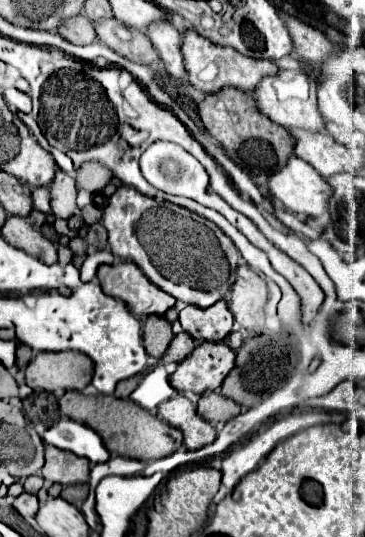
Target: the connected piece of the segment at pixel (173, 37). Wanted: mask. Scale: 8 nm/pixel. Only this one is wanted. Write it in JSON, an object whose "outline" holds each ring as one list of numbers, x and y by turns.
{"outline":[[156,22,148,28,148,36,156,46,162,62,166,64,170,76,180,80,182,84,188,84,188,70,184,66,182,54,182,32,178,32,170,22]]}

